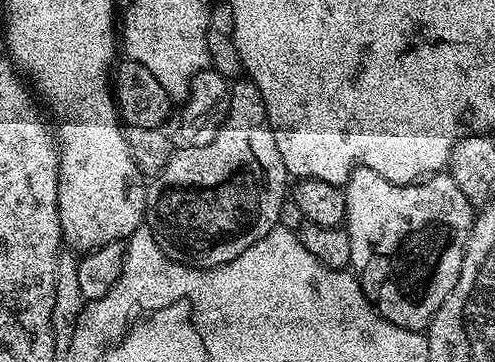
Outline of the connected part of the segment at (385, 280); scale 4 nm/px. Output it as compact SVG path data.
M357 166L344 190L344 230L352 245L353 274L392 325L425 332L460 277L476 209L448 173L416 183L393 183L372 169Z

